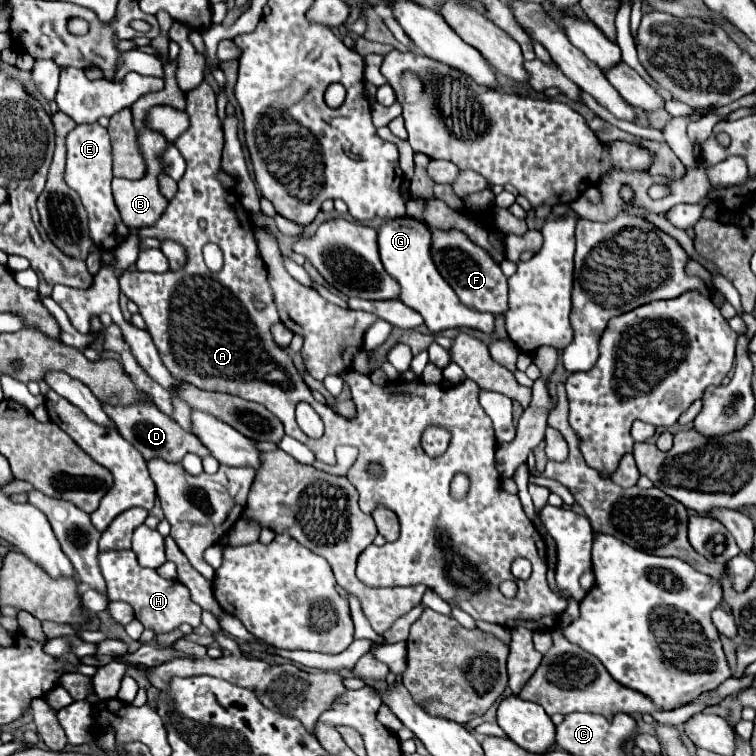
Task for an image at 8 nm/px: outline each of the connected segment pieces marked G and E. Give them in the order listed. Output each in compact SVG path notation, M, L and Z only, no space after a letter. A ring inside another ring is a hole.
M400 217L394 221L386 221L378 229L378 245L380 245L380 259L386 267L386 271L400 283L400 299L418 311L424 317L424 323L432 323L434 331L444 329L478 329L486 335L494 333L494 317L490 313L478 313L474 309L468 309L464 303L460 303L454 289L442 279L436 265L432 263L432 257L428 253L430 235L428 229L418 223L412 217Z
M98 123L80 124L66 135L66 175L68 187L72 187L90 217L90 237L98 247L116 247L128 237L128 227L120 221L112 199L112 157L110 157L110 137L106 128Z

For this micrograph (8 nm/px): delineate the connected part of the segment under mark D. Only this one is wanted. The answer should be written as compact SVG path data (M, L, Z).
M136 403L132 407L112 407L112 405L102 405L104 411L108 411L108 417L116 423L120 435L130 441L146 461L150 459L164 459L170 463L180 463L186 453L194 453L198 457L208 457L210 451L196 439L196 435L184 431L174 419L164 415L154 407L154 403Z

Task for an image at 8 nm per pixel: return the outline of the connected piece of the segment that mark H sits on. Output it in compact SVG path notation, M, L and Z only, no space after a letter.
M106 551L100 553L100 569L108 585L110 601L124 601L132 605L136 619L144 625L144 629L152 629L158 633L168 633L178 629L182 623L198 627L202 621L202 609L190 599L190 591L180 581L162 579L154 569L142 569L136 563L136 555L132 551Z

